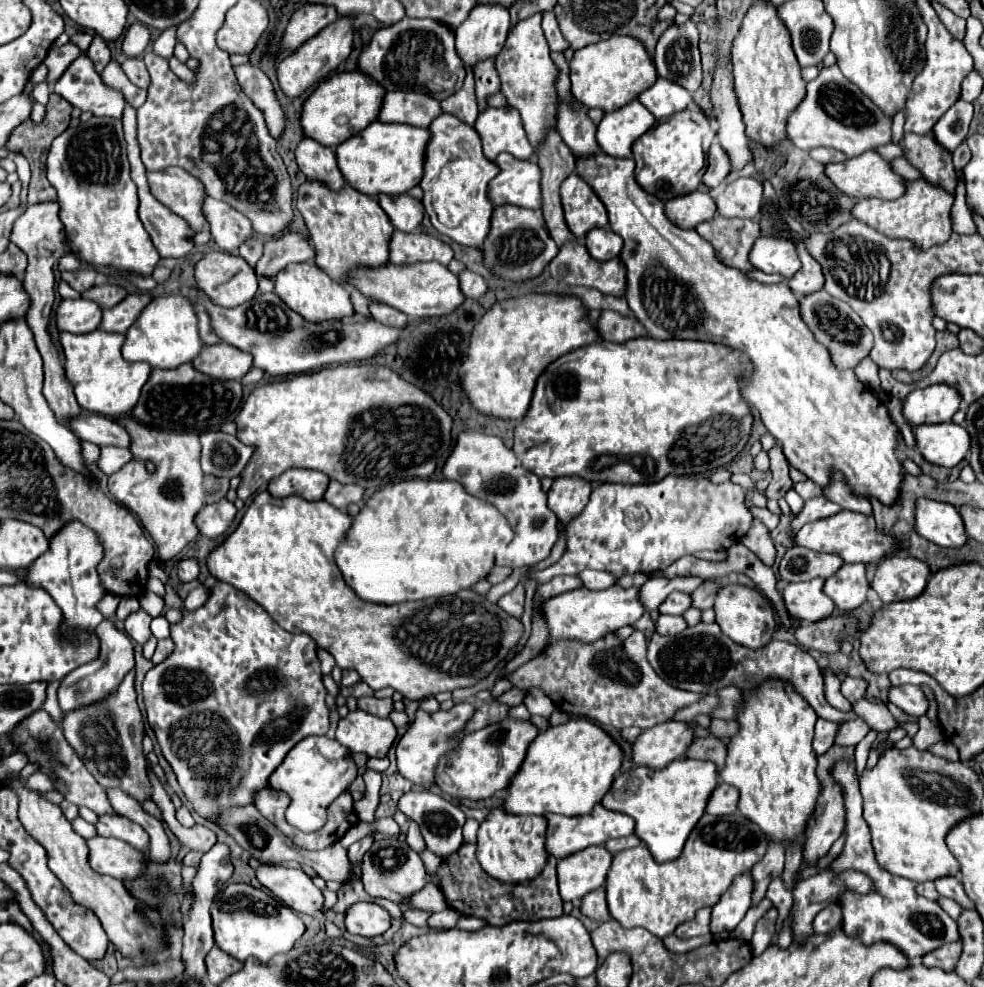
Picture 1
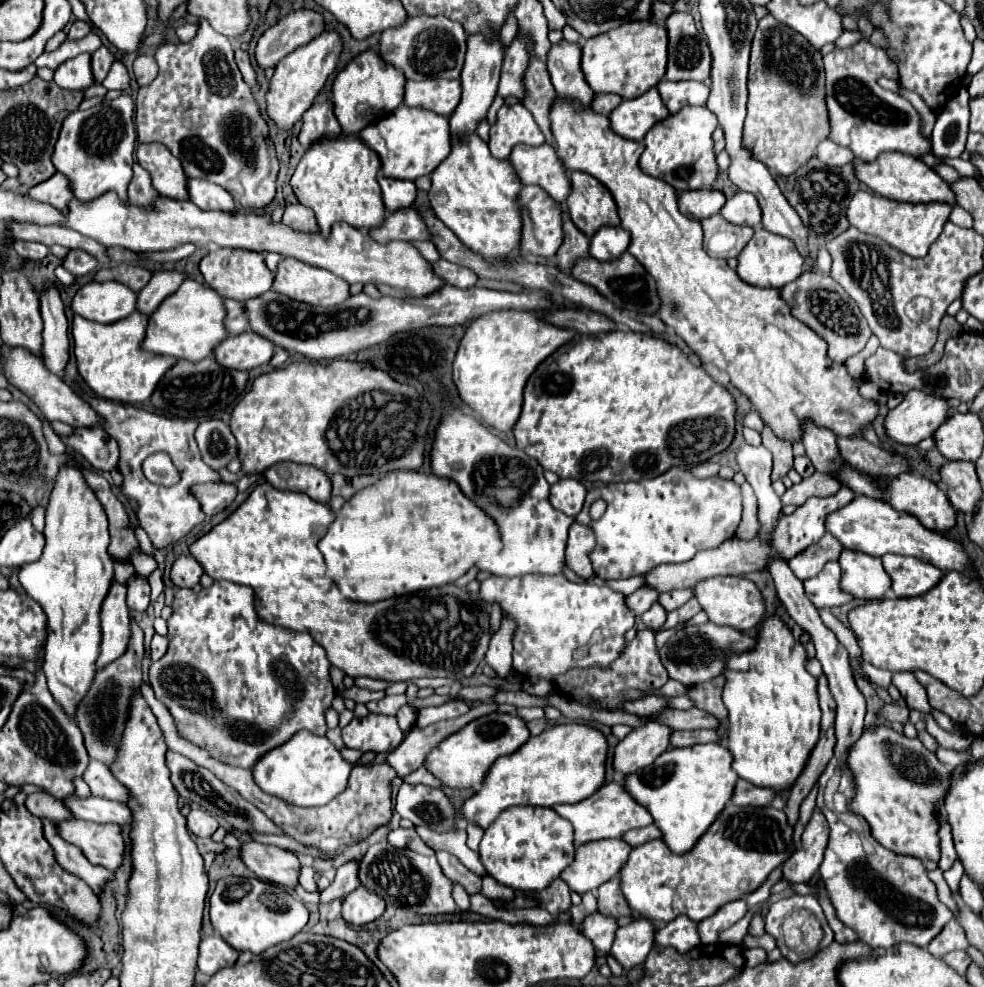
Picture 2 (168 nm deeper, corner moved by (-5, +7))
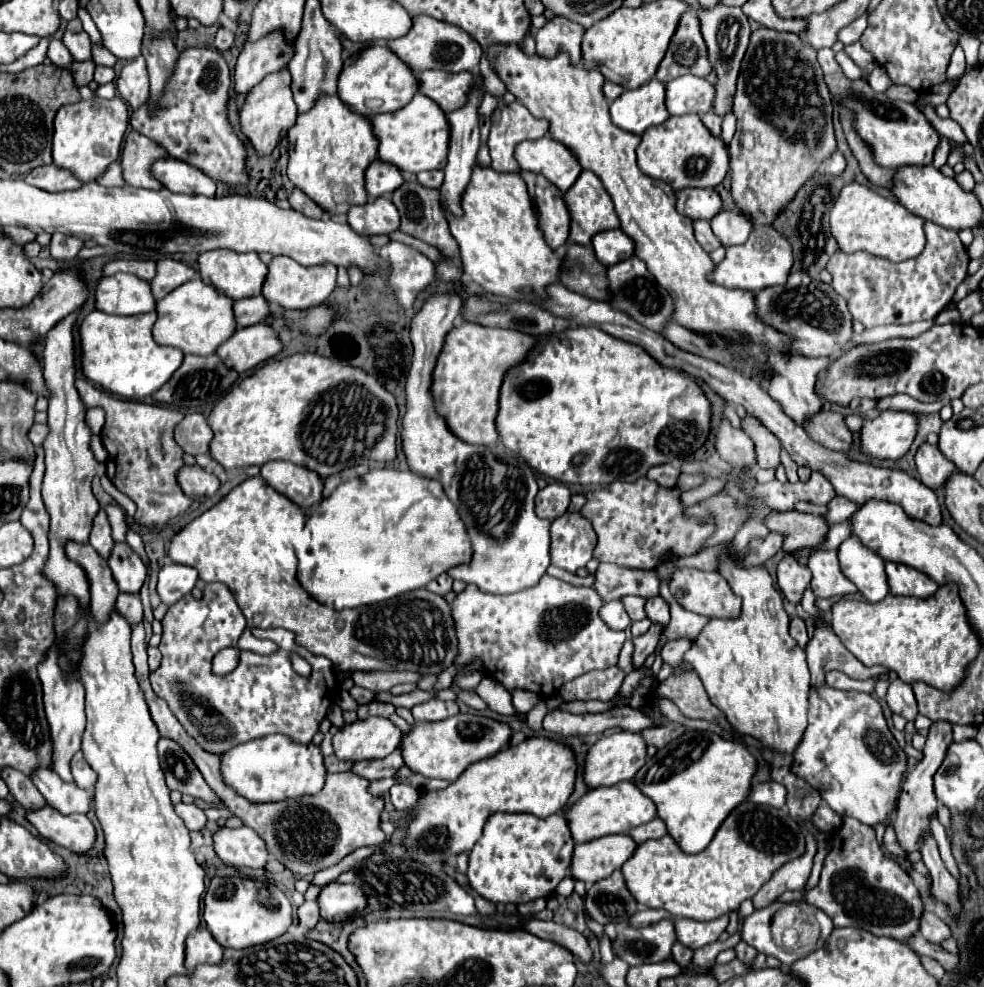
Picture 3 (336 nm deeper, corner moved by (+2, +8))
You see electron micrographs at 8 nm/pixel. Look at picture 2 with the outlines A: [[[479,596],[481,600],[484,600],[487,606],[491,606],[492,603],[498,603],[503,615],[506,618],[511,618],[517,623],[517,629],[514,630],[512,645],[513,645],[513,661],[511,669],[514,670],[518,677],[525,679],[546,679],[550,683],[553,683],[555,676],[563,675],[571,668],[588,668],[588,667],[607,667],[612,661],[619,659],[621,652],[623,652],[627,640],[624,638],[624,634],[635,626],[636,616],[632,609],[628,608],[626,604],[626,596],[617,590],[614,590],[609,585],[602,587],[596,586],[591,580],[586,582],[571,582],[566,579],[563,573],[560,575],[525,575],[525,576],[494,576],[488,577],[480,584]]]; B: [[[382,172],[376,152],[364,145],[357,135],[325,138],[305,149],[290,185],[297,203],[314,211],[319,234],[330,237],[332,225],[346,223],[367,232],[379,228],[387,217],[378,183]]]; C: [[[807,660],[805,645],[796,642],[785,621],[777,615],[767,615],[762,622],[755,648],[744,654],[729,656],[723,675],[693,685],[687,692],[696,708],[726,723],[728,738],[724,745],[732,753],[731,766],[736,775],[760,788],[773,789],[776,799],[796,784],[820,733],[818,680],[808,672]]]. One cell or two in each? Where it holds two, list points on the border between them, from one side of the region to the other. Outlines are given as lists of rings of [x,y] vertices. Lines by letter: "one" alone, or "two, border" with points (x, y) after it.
A: one
B: one
C: two, border (723, 674), (722, 703), (727, 710), (725, 722)

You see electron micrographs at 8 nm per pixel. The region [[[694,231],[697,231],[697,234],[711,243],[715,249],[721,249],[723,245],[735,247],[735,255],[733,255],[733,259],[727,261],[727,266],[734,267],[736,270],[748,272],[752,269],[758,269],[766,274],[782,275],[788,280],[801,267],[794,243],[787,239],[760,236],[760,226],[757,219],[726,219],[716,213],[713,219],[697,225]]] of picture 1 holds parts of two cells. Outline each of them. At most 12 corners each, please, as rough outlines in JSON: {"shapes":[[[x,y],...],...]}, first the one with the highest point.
{"shapes":[[[713,219],[694,231],[715,249],[735,247],[728,267],[754,269],[748,256],[760,237],[757,219]],[[760,236],[754,269],[791,279],[801,267],[794,243]]]}

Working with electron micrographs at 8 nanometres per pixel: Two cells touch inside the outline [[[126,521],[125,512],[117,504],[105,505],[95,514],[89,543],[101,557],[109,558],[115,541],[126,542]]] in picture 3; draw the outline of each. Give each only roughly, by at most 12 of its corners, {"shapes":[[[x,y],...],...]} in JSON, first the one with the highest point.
{"shapes":[[[105,505],[112,538],[126,542],[125,512],[119,505]],[[105,511],[95,514],[89,543],[108,559],[115,540]]]}

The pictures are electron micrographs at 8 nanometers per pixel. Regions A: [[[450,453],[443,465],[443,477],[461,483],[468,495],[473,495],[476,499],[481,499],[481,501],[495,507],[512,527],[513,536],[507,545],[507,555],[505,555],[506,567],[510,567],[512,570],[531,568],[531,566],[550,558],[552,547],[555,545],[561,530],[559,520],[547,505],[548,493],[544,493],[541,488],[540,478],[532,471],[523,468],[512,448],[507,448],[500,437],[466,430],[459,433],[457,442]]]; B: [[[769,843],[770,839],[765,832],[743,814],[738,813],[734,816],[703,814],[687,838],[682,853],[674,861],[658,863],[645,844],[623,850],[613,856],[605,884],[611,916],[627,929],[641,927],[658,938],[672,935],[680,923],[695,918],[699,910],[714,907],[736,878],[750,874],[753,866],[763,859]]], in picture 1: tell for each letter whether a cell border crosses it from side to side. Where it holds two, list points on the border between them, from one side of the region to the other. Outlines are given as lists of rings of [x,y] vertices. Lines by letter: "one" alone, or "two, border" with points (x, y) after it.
A: one
B: one

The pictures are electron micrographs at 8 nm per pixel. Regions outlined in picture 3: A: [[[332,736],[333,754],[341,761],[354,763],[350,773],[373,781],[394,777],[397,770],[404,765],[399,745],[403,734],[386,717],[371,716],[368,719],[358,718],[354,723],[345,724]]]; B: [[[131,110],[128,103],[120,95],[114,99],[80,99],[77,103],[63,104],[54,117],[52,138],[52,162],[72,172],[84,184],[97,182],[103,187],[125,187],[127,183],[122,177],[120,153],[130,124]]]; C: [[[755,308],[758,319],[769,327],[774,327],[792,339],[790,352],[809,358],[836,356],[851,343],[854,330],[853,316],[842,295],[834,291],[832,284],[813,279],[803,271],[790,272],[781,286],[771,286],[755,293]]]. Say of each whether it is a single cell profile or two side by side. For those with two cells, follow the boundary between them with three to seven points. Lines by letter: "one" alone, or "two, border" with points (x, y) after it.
A: two, border (397, 748), (385, 758), (358, 760), (354, 764)
B: two, border (118, 161), (111, 163), (96, 181)
C: one

